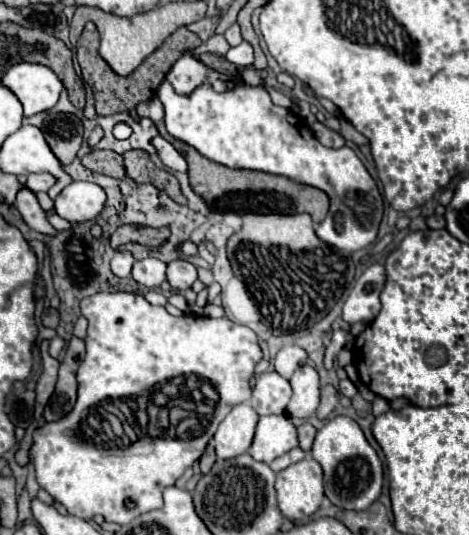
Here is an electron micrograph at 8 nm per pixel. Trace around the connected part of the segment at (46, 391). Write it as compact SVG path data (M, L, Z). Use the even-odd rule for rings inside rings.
M44 354L42 360L44 360L44 370L36 384L36 402L38 404L46 404L48 398L52 396L56 380L58 380L58 368L60 368L60 362L56 358L52 358L50 354Z

